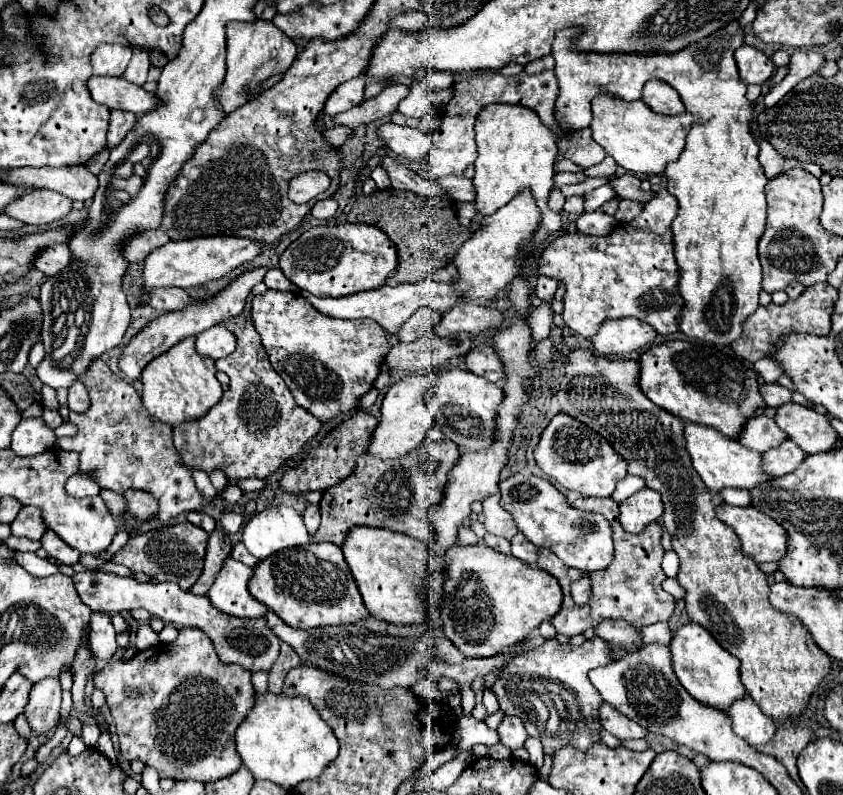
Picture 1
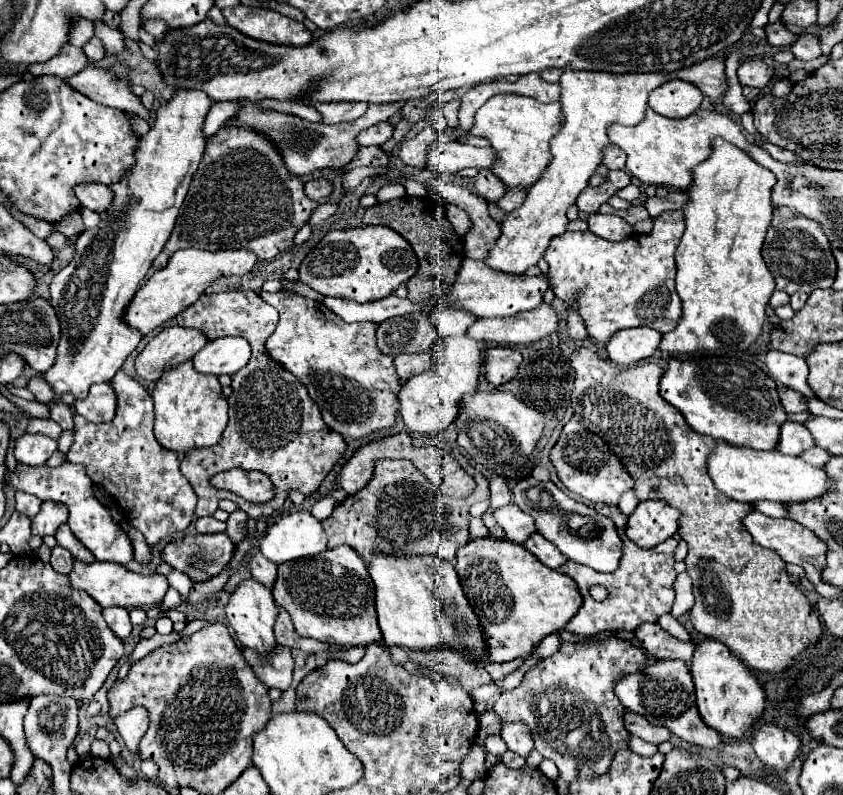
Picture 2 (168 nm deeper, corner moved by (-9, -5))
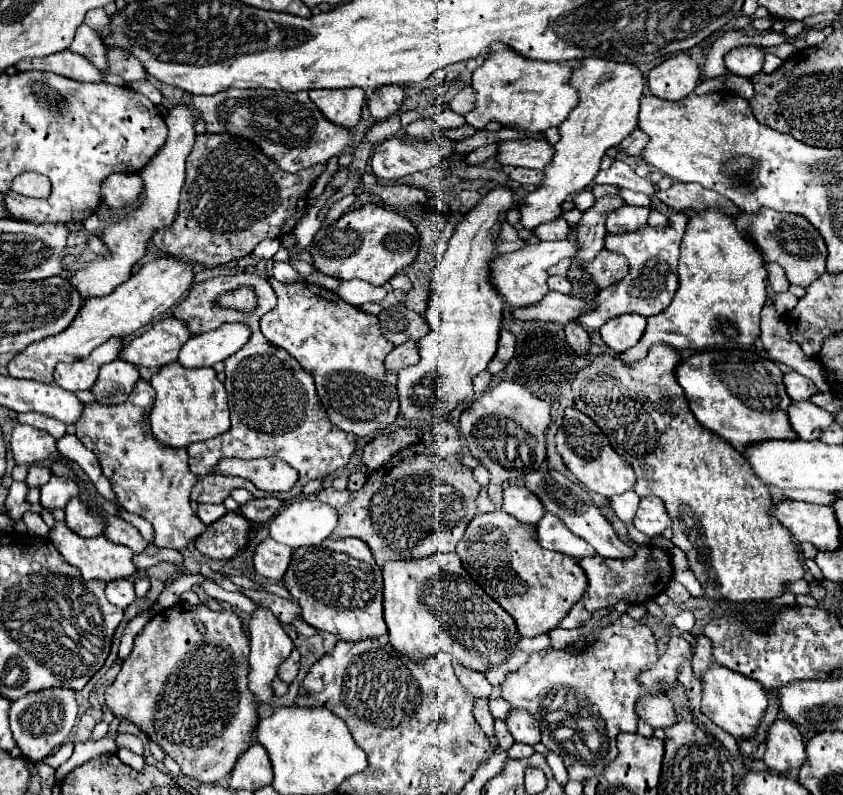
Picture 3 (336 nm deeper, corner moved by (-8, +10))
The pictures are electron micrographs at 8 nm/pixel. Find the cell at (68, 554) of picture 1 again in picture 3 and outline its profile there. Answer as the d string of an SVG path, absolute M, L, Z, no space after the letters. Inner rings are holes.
M73 497L65 507L65 525L79 537L97 537L103 533L103 521L91 515L79 501Z

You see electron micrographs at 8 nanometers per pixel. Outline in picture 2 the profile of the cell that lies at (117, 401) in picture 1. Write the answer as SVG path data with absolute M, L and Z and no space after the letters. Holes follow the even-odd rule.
M122 370L110 380L118 396L116 418L108 424L92 424L74 416L76 432L68 452L68 462L84 464L94 484L100 484L124 508L128 522L140 530L148 546L158 544L172 532L184 532L194 516L196 492L180 472L182 456L166 452L154 440L152 432L152 398L150 394Z

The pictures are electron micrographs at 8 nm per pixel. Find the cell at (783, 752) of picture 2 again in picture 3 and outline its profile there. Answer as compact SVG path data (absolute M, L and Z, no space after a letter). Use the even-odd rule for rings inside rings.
M777 719L767 729L765 739L765 755L763 761L769 769L777 773L785 773L787 769L799 769L805 761L805 745L803 735L797 725L793 725L789 719Z

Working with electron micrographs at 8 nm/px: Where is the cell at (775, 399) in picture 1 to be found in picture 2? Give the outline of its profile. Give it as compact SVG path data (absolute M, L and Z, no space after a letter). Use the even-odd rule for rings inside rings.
M782 390L780 392L780 400L782 400L782 406L788 414L794 414L794 412L806 412L808 410L808 400L800 394L800 392L794 392L794 390Z

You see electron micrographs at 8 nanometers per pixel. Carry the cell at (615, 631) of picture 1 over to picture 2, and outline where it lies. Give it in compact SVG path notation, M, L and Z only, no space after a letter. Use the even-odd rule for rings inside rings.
M646 622L640 628L636 628L636 638L638 638L640 646L658 660L662 660L662 658L680 658L686 664L692 662L696 644L694 642L680 642L678 638L664 632L660 628L660 624L656 624L656 622L654 624Z

